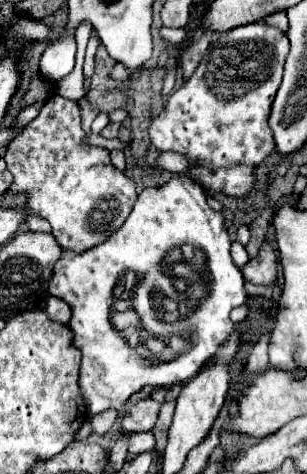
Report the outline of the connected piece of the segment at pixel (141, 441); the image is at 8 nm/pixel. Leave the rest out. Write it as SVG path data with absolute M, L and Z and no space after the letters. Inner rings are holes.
M136 432L136 434L130 434L130 454L136 456L136 454L142 454L146 450L150 450L154 446L154 434L152 432Z

